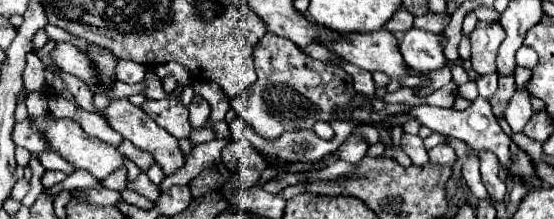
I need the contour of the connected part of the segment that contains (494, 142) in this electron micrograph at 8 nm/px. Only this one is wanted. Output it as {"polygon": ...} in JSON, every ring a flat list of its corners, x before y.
{"polygon":[[476,97,472,101,472,105,466,111,454,111,454,109,442,109,442,107,432,107,432,105,416,105,408,111,420,125,430,127,436,133,442,133,446,137,456,137,460,141,464,141,466,145,470,145,476,151,492,151,500,165,508,167,510,173,514,175,514,179,524,179,526,183,530,183,532,179,536,179,534,175,534,165,530,161,530,157,500,129,496,117,492,115,490,103,482,97]]}

